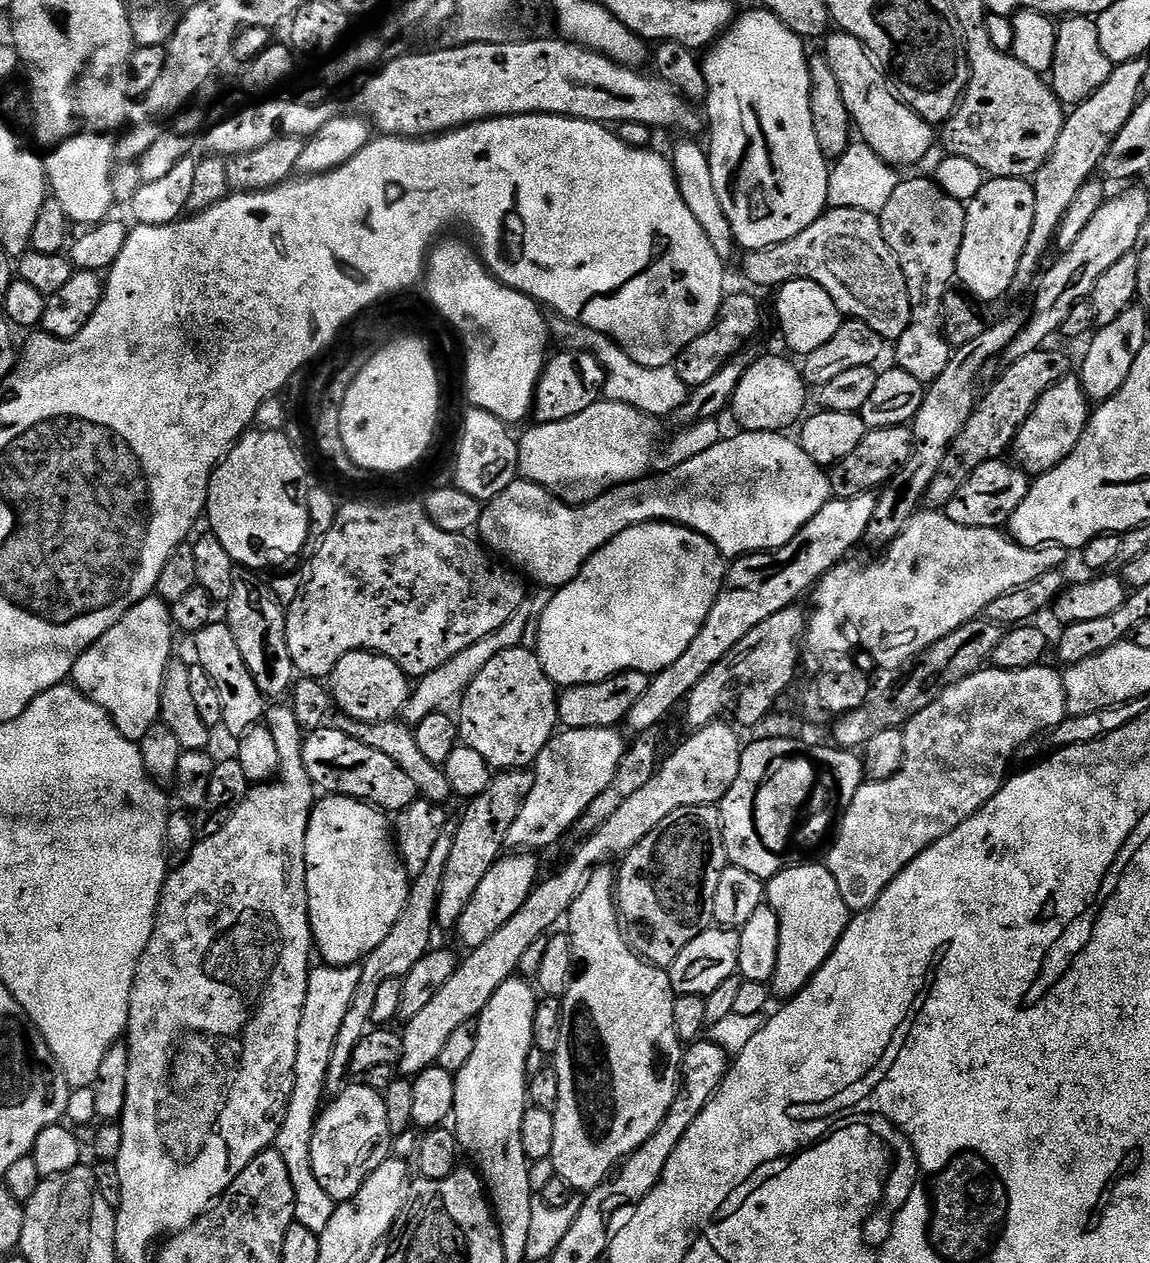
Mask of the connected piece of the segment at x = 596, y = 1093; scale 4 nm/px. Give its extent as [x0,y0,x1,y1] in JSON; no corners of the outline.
[551,866,685,1194]

